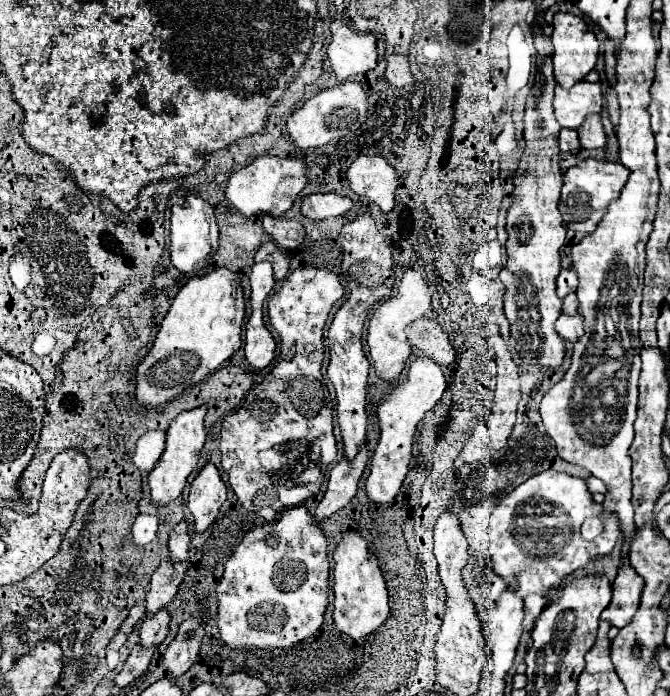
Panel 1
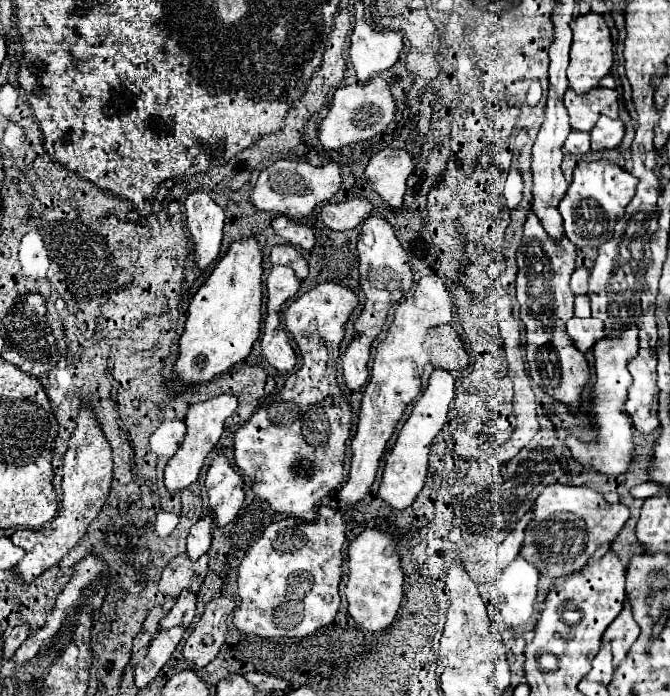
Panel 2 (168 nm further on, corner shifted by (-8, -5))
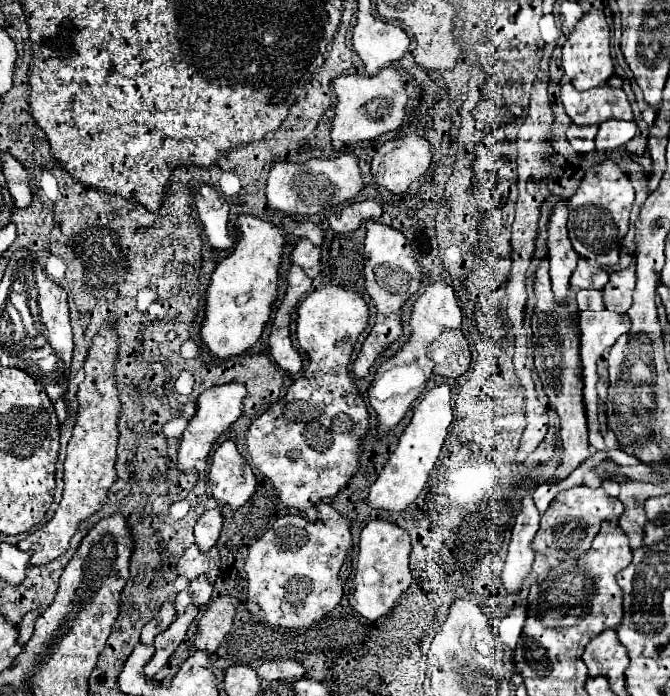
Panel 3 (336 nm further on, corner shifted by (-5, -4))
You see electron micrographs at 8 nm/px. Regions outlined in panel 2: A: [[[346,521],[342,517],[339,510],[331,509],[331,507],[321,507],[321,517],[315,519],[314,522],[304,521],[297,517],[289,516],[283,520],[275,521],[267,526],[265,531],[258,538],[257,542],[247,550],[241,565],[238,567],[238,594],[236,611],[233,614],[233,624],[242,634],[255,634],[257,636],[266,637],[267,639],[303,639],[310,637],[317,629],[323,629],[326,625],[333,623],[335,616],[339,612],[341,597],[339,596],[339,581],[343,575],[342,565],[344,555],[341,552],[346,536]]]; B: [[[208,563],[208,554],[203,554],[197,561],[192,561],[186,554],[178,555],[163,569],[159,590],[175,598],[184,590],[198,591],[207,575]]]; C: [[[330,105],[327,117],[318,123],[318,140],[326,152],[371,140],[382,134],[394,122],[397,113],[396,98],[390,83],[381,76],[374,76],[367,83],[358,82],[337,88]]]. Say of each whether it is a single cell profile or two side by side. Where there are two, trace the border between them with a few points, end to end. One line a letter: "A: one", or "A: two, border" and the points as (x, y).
A: one
B: one
C: one

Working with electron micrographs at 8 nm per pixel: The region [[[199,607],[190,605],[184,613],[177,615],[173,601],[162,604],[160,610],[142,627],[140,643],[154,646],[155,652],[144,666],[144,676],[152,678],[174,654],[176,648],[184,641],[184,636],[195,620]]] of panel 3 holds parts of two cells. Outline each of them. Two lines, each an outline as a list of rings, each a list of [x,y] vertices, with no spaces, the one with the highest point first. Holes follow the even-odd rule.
[[[173,601],[164,602],[154,617],[142,627],[140,643],[145,646],[152,646],[156,636],[164,632],[166,628],[169,628],[172,621],[176,619],[176,616]]]
[[[190,605],[186,608],[184,613],[177,615],[176,619],[172,621],[169,628],[164,632],[158,634],[154,640],[153,646],[155,652],[150,658],[150,661],[144,666],[144,676],[152,678],[160,668],[163,668],[167,661],[174,654],[176,648],[184,641],[184,636],[189,630],[192,621],[195,620],[199,607],[197,605]]]

